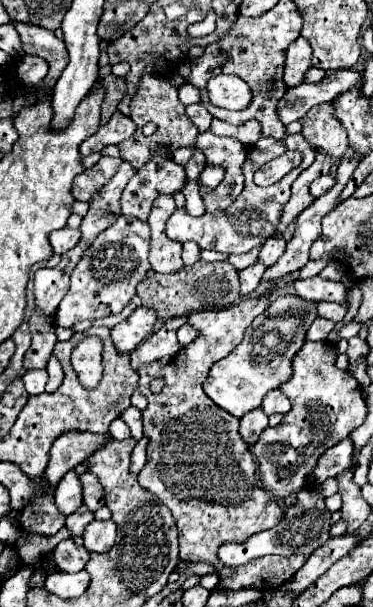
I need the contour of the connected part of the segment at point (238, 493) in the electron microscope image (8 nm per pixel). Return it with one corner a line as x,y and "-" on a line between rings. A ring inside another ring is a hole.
246,297
240,305
226,307
226,309
214,309
214,311
198,311
188,317
188,323
200,331
200,337
190,343
188,347
180,349
176,357
164,367
160,361
142,365
140,371
140,393
148,399
148,407
142,413
144,415
144,433
150,437
148,443
148,463
138,475
138,483
154,493
174,515
174,521
180,531
180,559
182,561
204,561
212,563
218,569
220,577
220,589
222,591
238,591
254,587
258,591
276,591
280,585
288,583
296,571
306,563
308,557
282,557
282,555
264,555
248,561
246,565
228,567
222,565
218,559
218,547
228,541
246,541
254,533
272,529
280,523
280,517
284,517
282,507
262,489
258,489
256,481
256,463
248,449
248,445
238,435
238,419
230,417
224,409
216,407
212,399
206,397
202,391
202,381
206,379
210,367
226,357
244,337
246,327
260,315
264,309
268,309
270,301
260,297
-
162,377
164,389
162,393
154,395
150,391
150,381

